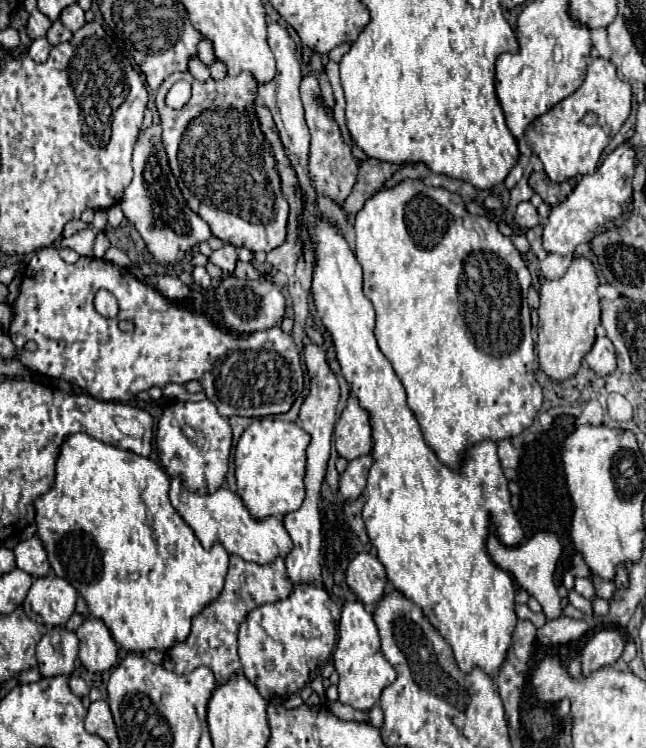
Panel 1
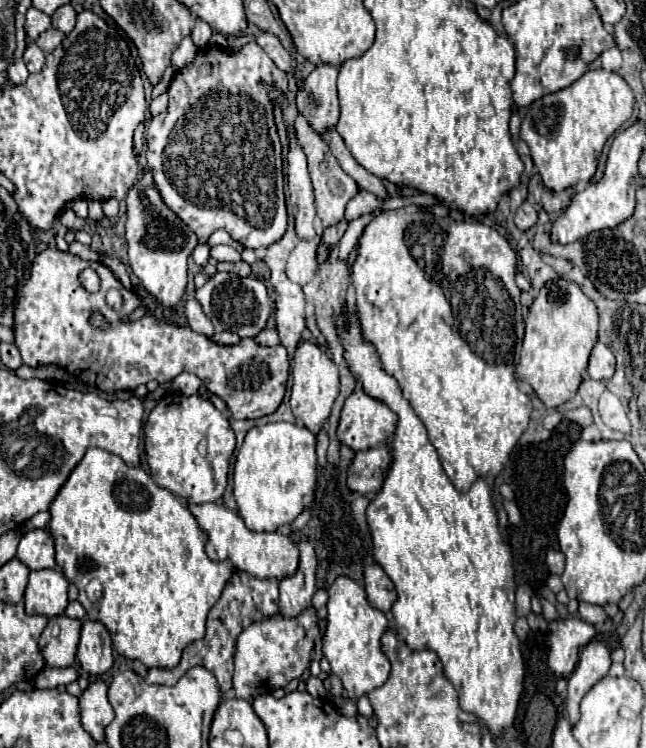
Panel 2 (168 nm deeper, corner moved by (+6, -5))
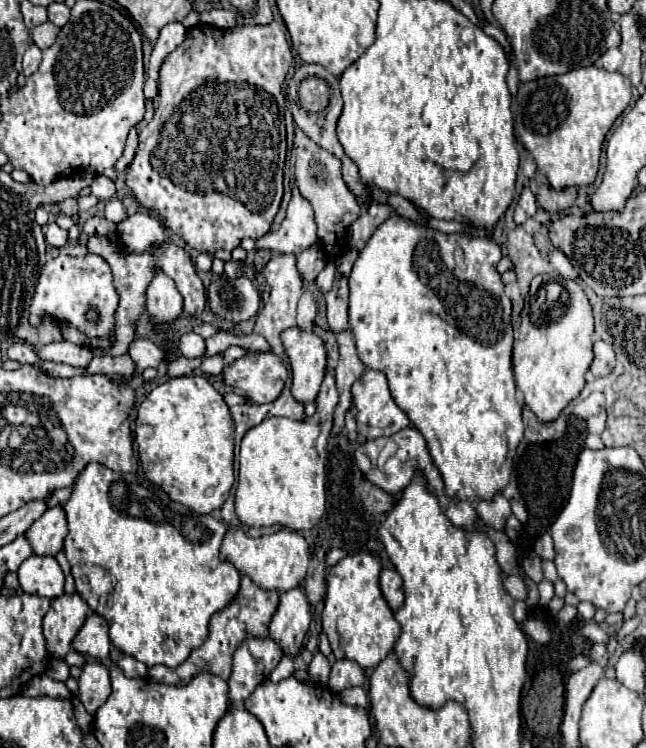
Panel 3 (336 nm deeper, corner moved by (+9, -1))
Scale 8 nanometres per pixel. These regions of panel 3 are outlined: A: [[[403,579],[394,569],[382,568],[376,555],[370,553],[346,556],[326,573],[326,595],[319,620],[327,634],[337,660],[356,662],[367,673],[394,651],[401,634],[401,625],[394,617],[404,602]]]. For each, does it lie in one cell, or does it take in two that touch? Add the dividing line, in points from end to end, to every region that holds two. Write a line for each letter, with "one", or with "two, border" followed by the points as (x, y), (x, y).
A: two, border (382, 568), (379, 573), (378, 586), (381, 595), (393, 611)

